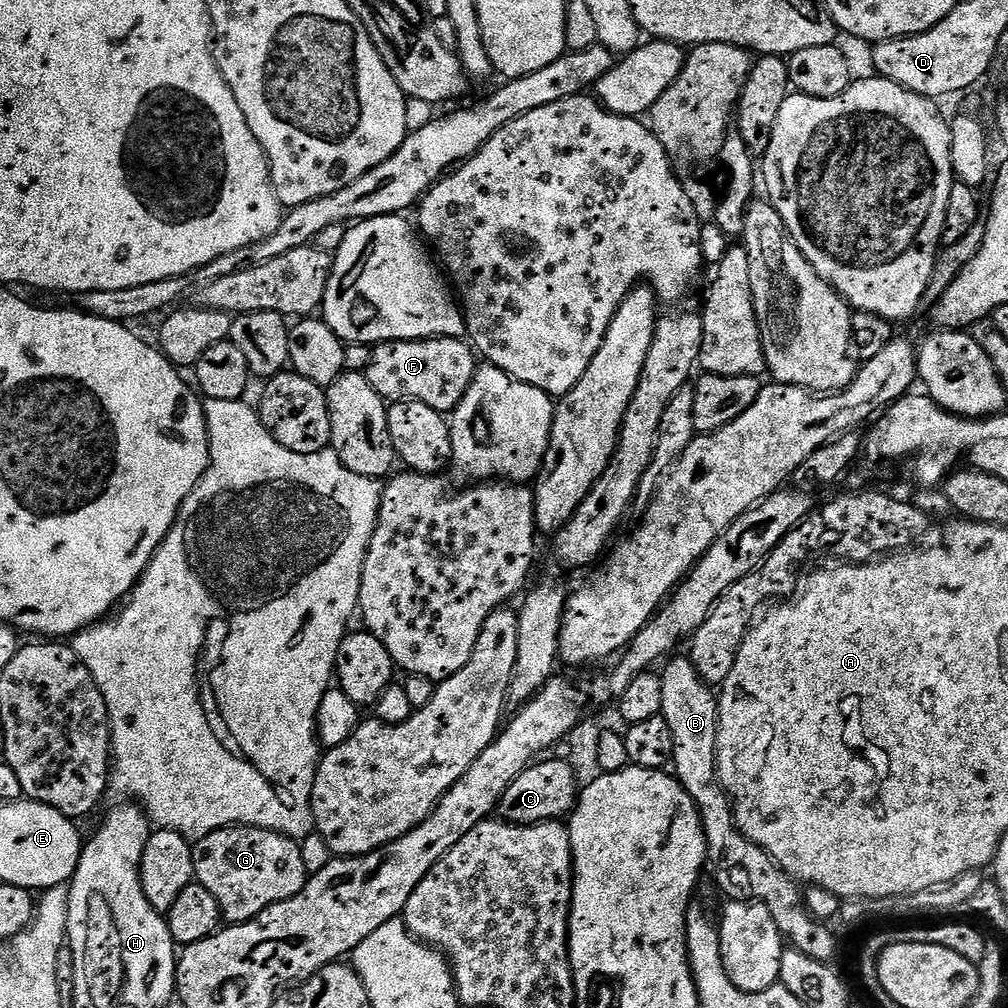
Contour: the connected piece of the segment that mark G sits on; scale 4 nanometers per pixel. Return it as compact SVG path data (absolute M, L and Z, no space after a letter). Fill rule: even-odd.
M220 828L195 841L192 857L195 883L206 886L214 894L221 917L232 924L245 924L271 904L294 898L310 875L306 862L302 862L299 843L293 837L265 828Z

